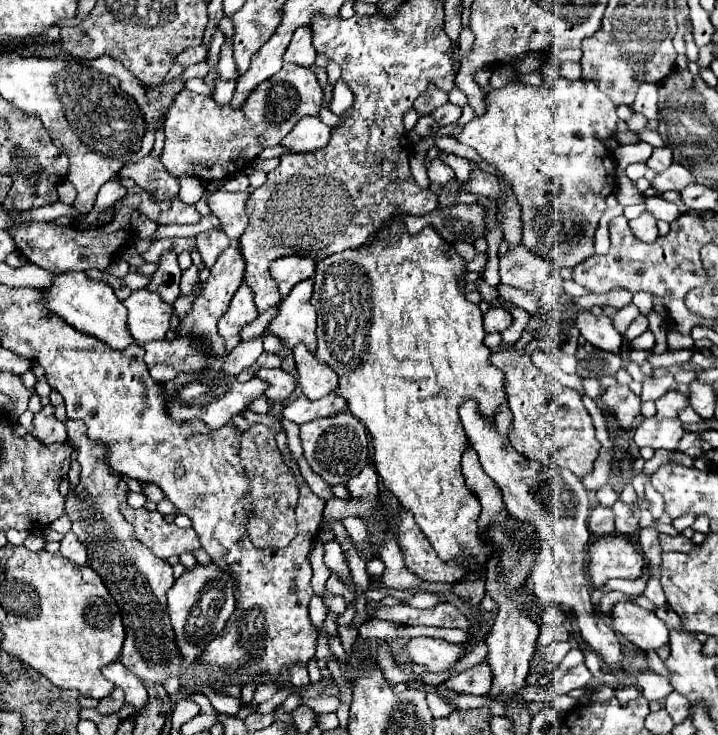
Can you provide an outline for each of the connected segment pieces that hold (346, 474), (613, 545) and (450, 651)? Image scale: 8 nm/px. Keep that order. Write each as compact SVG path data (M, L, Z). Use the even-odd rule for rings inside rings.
M337 413L333 417L313 419L309 423L303 423L299 437L309 467L329 485L347 483L351 477L359 475L359 471L367 465L367 455L369 455L367 429L351 413Z
M623 535L597 537L589 547L589 557L589 573L595 587L613 577L637 579L645 565L645 555L639 553L637 543Z
M413 637L405 643L409 661L415 665L425 665L429 671L439 673L451 669L461 657L461 645L447 643L445 639Z

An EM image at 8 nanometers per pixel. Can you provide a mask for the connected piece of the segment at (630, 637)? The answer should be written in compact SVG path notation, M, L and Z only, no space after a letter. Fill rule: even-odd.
M621 601L613 605L611 619L615 631L643 651L657 651L659 647L669 645L667 627L653 611Z

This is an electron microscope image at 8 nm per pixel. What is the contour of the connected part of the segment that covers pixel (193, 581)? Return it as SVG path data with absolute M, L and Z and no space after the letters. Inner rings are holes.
M211 563L209 567L197 565L193 571L185 571L167 591L167 611L175 633L175 645L181 653L181 667L185 671L189 671L197 663L207 643L211 643L213 637L221 633L233 609L235 609L233 581L215 563Z

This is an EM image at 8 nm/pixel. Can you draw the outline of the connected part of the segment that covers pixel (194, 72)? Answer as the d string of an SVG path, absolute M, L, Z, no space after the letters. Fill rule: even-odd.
M202 61L201 63L197 63L191 67L186 68L183 73L179 76L180 79L187 78L201 78L204 79L205 75L207 75L209 71L209 67L206 61Z

